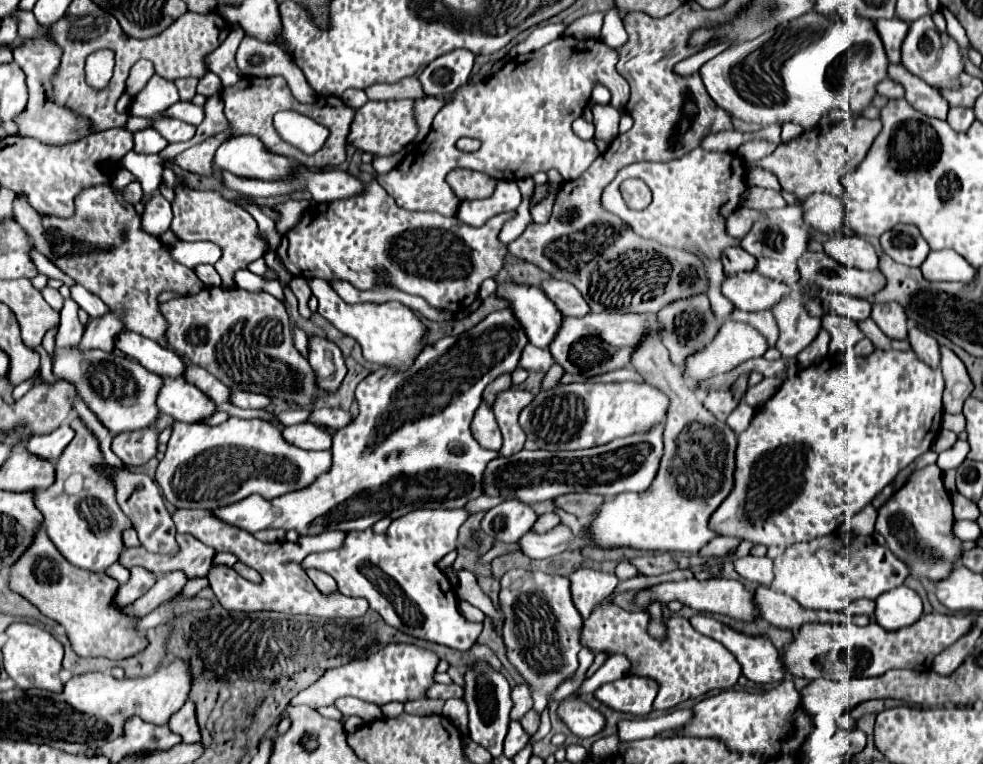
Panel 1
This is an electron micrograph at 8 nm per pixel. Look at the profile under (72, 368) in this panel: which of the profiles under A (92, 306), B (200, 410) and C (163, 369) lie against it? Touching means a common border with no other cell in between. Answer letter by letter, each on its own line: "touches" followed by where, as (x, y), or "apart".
A: apart
B: touches (155, 396)
C: touches (142, 365)

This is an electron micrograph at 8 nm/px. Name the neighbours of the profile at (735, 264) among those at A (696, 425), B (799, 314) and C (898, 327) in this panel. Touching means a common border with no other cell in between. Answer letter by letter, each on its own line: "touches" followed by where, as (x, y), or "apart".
A: apart
B: apart
C: apart

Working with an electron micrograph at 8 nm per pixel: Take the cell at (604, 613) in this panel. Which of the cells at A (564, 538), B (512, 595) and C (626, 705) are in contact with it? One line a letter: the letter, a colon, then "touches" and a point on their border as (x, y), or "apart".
A: apart
B: touches (579, 633)
C: touches (651, 680)

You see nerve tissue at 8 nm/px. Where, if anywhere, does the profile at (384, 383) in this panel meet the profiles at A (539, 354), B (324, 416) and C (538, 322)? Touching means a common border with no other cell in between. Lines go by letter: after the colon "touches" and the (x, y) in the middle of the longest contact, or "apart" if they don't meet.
A: touches (520, 354)
B: touches (344, 426)
C: touches (518, 323)

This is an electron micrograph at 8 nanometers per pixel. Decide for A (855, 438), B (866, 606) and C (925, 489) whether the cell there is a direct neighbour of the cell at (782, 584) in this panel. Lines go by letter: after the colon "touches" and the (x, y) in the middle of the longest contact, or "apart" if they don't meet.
A: touches (800, 542)
B: touches (859, 599)
C: touches (898, 558)

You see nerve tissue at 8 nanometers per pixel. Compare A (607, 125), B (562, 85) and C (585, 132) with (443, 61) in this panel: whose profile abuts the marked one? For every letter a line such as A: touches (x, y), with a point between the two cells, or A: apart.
A: apart
B: touches (456, 90)
C: apart

